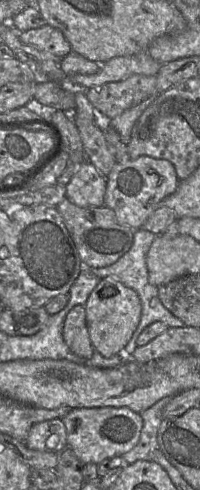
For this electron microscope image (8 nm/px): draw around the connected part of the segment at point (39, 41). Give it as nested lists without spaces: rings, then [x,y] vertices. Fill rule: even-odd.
[[[47,23],[36,29],[26,31],[19,31],[17,29],[17,34],[23,43],[51,53],[59,58],[64,58],[72,51],[71,45],[63,33]]]

